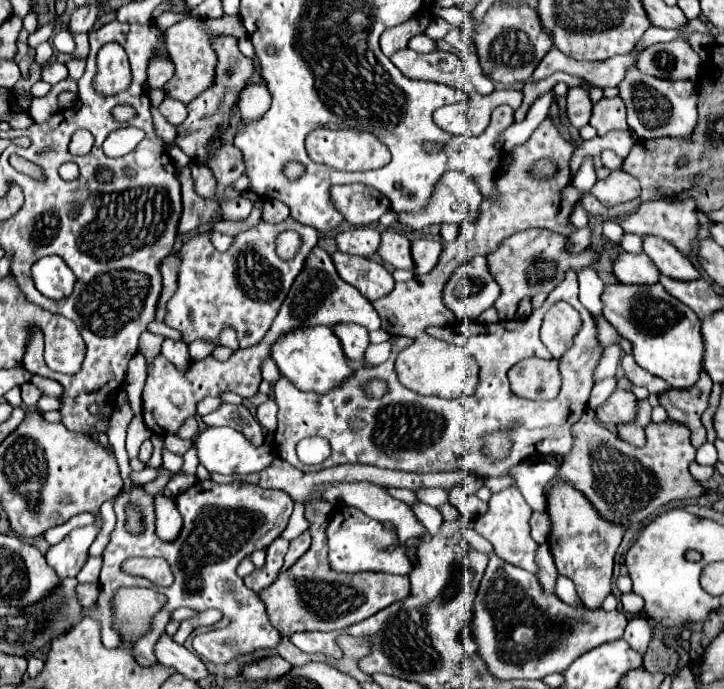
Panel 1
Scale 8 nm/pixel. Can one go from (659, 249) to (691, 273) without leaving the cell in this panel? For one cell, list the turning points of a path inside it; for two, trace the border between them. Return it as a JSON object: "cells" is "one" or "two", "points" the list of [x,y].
{"cells":"one","points":[[673,256]]}

